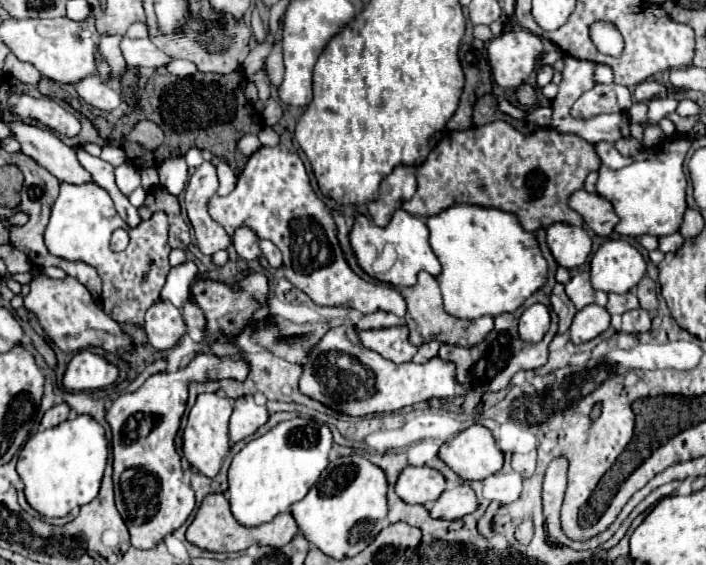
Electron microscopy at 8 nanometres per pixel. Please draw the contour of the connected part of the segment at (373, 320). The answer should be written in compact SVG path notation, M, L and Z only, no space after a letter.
M377 311L371 315L363 315L357 323L357 329L361 331L369 331L369 329L387 329L387 327L395 327L399 325L401 319L395 317L393 313L385 313L385 311Z

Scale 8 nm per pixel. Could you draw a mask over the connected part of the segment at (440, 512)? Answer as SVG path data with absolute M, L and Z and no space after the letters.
M463 483L459 487L449 487L431 507L431 517L441 519L459 519L473 513L479 507L477 495L471 485Z

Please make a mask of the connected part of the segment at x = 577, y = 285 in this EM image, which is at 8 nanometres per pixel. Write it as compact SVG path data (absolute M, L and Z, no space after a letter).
M583 271L583 273L577 273L567 285L565 285L565 291L569 295L569 299L575 303L577 309L583 309L585 305L591 305L591 303L607 303L607 295L605 293L599 293L591 287L591 279L589 279L589 273Z

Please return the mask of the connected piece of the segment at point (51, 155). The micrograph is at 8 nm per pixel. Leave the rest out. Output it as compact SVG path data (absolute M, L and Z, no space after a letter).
M9 121L7 127L19 141L21 151L35 159L49 173L53 173L59 181L67 183L91 181L91 175L79 165L75 149L65 145L51 129L29 125L23 121Z

